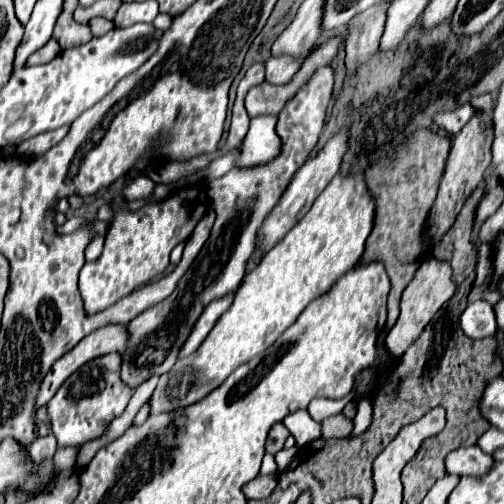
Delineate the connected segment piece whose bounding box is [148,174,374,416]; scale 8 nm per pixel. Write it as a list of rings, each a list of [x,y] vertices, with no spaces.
[[[358,174],[346,178],[334,176],[308,214],[260,260],[254,270],[242,278],[234,292],[232,306],[220,316],[200,348],[192,356],[180,358],[172,370],[162,376],[162,382],[158,382],[152,398],[148,400],[150,416],[174,412],[200,402],[238,366],[250,362],[272,346],[312,300],[328,294],[330,288],[356,266],[364,250],[364,242],[372,232],[372,220],[374,202],[364,178]]]

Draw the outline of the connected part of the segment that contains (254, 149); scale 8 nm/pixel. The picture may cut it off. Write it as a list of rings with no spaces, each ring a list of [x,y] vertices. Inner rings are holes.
[[[258,116],[250,120],[250,130],[248,136],[244,138],[238,166],[254,166],[278,154],[274,124],[276,124],[276,116]]]

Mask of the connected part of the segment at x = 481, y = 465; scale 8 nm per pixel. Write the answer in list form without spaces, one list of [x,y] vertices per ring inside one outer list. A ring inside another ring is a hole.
[[[464,446],[464,448],[456,448],[446,456],[446,470],[450,474],[470,474],[470,476],[480,476],[484,472],[488,472],[488,468],[492,466],[494,458],[486,452],[482,452],[478,446]]]

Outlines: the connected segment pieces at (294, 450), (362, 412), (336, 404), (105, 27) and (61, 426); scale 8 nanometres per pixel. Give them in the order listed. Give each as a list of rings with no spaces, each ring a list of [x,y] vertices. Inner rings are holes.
[[[295,445],[291,448],[283,448],[274,457],[280,471],[288,468],[287,466],[292,462],[292,460],[298,454],[298,446]]]
[[[362,398],[358,402],[358,412],[354,416],[354,430],[352,430],[352,436],[358,436],[360,432],[364,432],[368,428],[372,420],[372,404],[368,398]]]
[[[350,392],[344,400],[328,400],[328,398],[316,398],[310,402],[308,406],[308,414],[316,420],[316,422],[322,422],[324,418],[328,416],[334,416],[334,414],[340,414],[342,408],[348,404],[354,398],[354,392]]]
[[[102,17],[92,18],[92,20],[89,22],[89,26],[91,32],[94,32],[94,34],[100,34],[100,32],[109,32],[112,28],[114,28],[112,21]]]
[[[114,352],[90,360],[88,364],[78,368],[48,402],[52,432],[58,438],[58,446],[76,446],[102,436],[110,420],[124,412],[134,390],[120,380],[120,356],[122,354]],[[60,412],[68,412],[68,422],[62,418]]]

